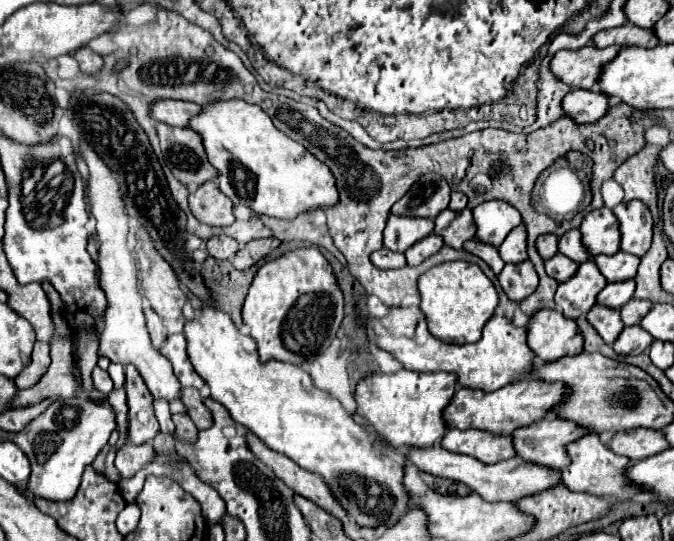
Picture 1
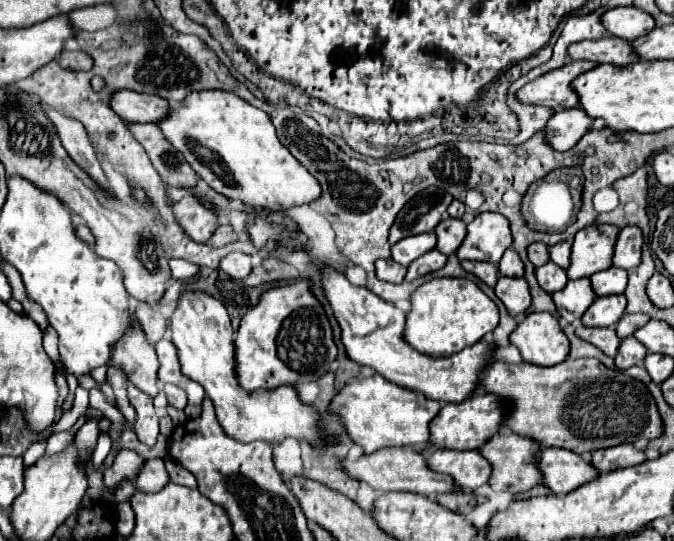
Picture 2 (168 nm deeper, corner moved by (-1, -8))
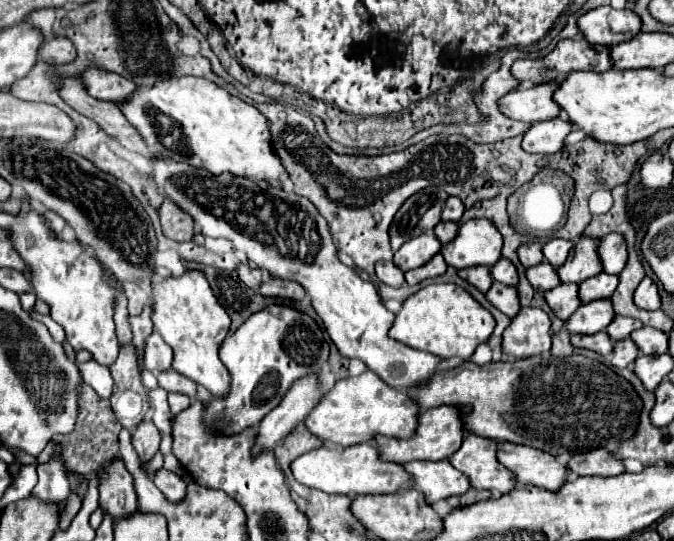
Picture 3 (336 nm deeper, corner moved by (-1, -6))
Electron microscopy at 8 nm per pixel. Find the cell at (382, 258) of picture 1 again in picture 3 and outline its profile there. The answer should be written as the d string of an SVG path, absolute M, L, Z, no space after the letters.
M379 261L379 263L375 265L375 273L377 273L379 281L383 281L385 285L391 285L391 287L401 287L401 285L405 285L403 271L397 269L397 265L393 265L393 261Z

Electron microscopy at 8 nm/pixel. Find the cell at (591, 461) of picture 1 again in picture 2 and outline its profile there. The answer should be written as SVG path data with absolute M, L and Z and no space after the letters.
M559 447L543 449L539 455L539 467L543 471L543 483L559 497L575 491L599 475L589 459Z

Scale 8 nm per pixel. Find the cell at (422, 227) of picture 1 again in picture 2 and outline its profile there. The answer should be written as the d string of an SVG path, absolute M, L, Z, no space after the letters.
M425 233L425 235L411 235L401 239L399 243L395 243L391 247L391 255L397 263L401 265L409 265L411 261L415 261L417 257L421 257L423 253L435 249L435 233Z

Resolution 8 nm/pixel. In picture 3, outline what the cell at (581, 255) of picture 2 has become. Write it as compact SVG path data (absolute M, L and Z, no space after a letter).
M583 237L569 253L567 261L557 269L561 283L583 283L585 279L601 273L601 261L597 257L597 241Z

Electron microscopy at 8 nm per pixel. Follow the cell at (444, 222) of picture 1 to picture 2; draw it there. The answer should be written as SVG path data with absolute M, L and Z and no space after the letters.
M445 219L441 221L437 227L435 227L435 233L437 233L437 251L441 251L443 255L453 255L463 239L467 237L467 225L461 221L461 219Z

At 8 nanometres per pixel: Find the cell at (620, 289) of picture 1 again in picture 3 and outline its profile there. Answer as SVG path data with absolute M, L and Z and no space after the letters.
M591 301L589 305L581 305L573 317L567 321L567 331L569 333L579 333L579 335L593 335L603 331L611 321L615 313L607 301Z

